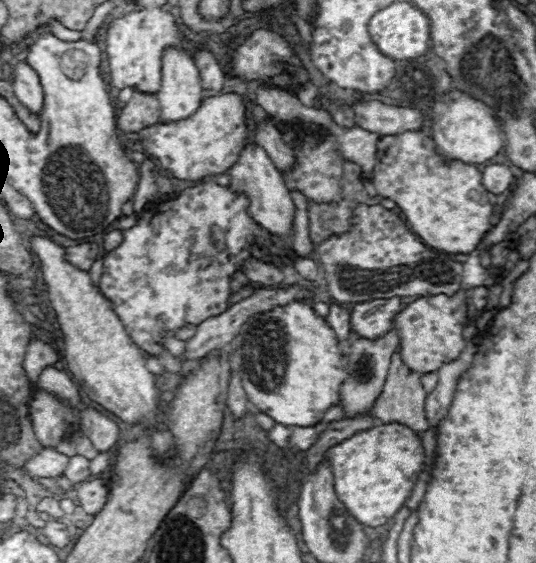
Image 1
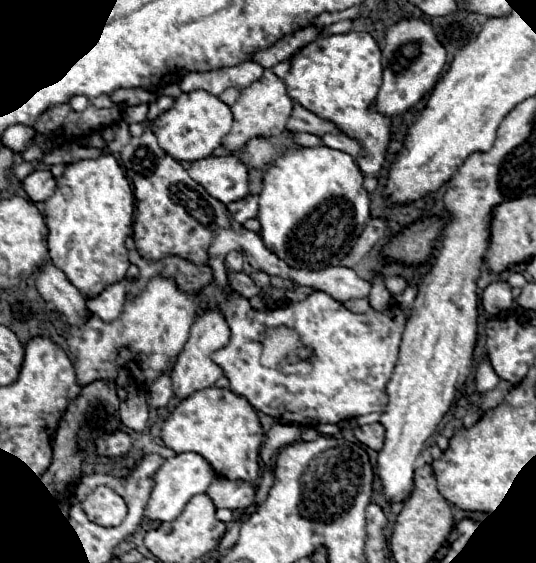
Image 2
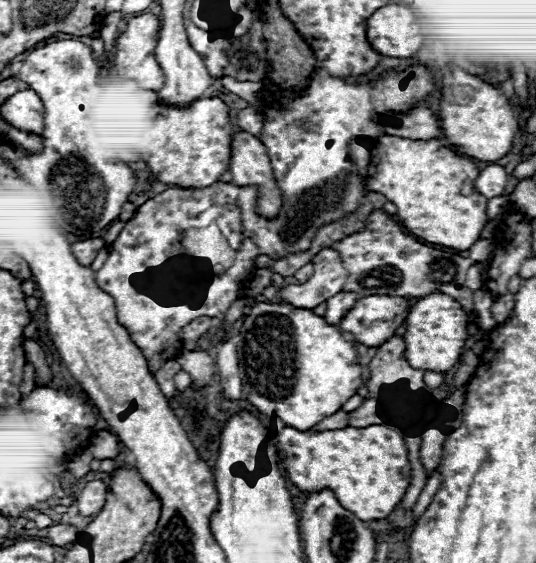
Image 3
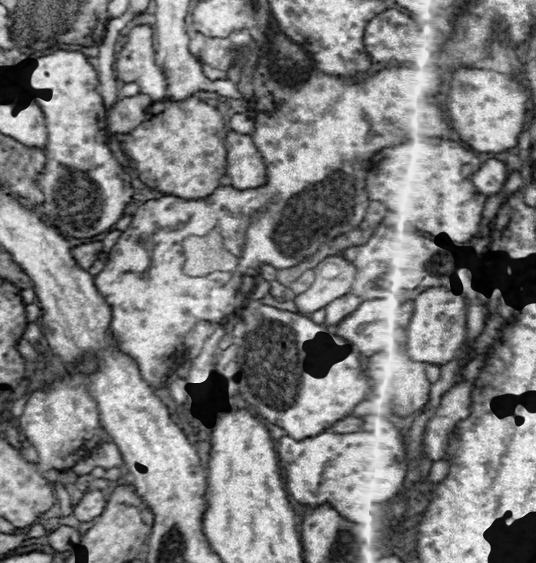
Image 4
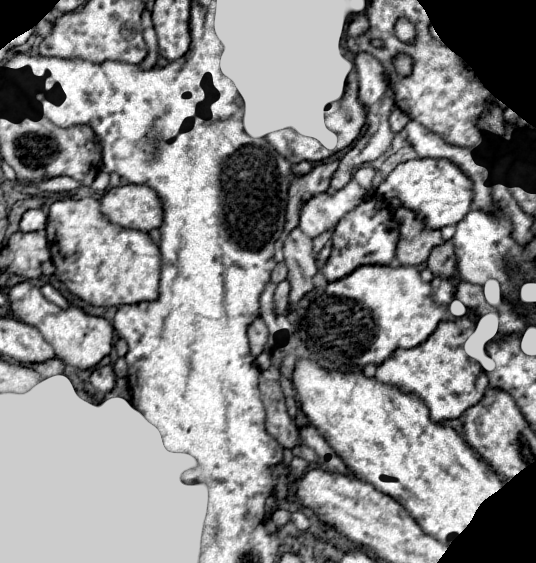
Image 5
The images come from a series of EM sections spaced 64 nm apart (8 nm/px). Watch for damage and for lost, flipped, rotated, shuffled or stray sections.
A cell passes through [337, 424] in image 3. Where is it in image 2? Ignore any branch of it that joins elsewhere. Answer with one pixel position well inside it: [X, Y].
[345, 143]

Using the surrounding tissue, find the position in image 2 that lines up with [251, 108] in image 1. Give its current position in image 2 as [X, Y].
[152, 412]

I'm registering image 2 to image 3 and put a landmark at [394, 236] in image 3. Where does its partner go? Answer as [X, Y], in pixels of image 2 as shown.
[149, 220]

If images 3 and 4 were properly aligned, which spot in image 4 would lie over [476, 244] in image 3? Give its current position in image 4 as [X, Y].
[477, 237]

